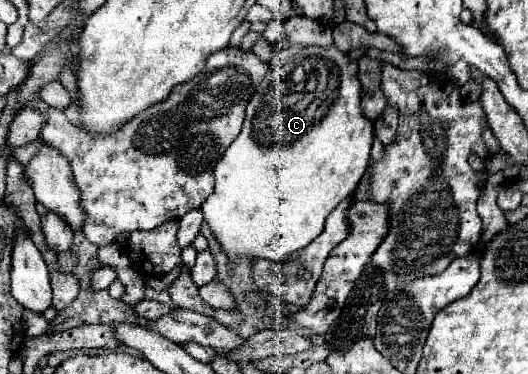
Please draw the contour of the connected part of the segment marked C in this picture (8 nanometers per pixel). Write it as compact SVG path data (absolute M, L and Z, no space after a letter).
M310 46L304 52L300 52L294 60L290 60L286 66L282 66L276 72L268 72L264 76L264 80L260 82L260 86L256 88L252 100L246 106L246 118L244 118L244 126L242 132L238 134L238 138L228 146L226 154L218 160L216 168L214 168L214 178L216 178L216 186L214 192L206 198L206 202L202 204L202 214L204 214L204 222L210 226L210 232L214 234L216 242L220 244L220 248L226 252L228 260L258 260L258 258L266 258L272 262L286 262L294 252L306 248L316 236L322 234L324 230L324 222L328 218L328 214L348 196L354 194L360 178L364 176L368 162L370 162L370 148L372 148L372 140L374 140L374 126L370 124L370 120L366 120L362 116L360 110L360 82L356 78L356 62L350 62L348 56L344 52L340 52L336 46L332 48L320 48L320 46Z

